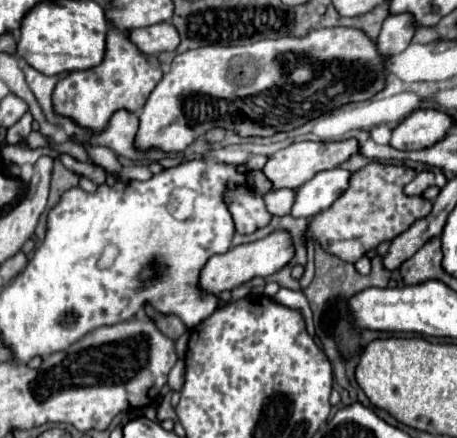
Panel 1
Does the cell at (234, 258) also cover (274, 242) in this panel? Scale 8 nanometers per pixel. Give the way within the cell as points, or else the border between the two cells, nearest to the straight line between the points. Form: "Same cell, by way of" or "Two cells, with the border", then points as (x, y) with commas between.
Same cell, by way of (254, 249)

